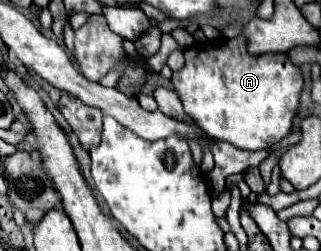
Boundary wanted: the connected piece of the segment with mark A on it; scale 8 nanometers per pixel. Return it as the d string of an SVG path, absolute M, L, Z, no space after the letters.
M226 39L226 43L210 41L204 45L194 45L184 51L186 65L174 71L172 85L182 101L184 113L210 137L228 141L244 151L260 151L282 141L292 131L292 119L300 105L302 73L296 65L288 61L284 53L270 55L250 55L246 51L244 39Z

